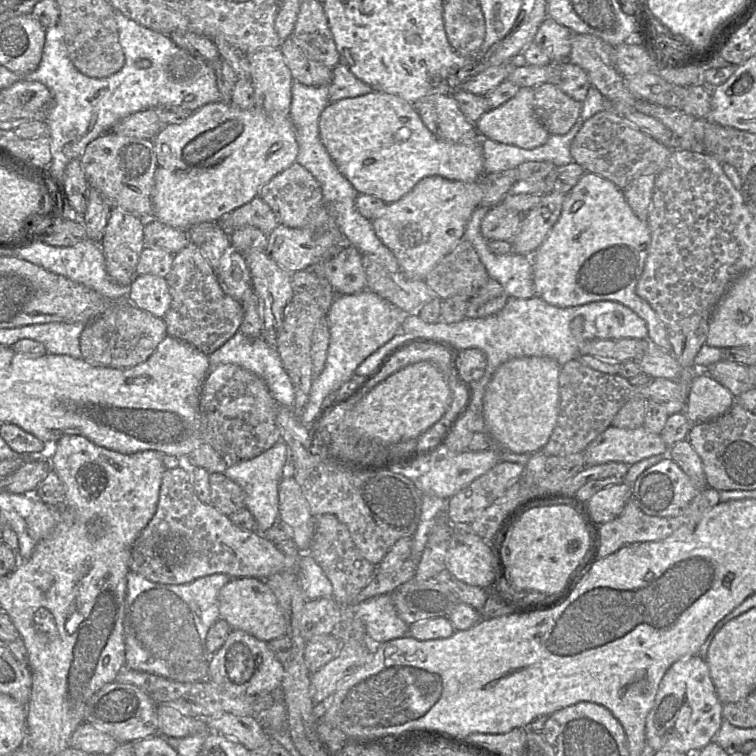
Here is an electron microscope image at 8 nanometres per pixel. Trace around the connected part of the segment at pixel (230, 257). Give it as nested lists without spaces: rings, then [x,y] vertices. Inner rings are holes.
[[[230,246],[221,256],[217,277],[225,293],[242,302],[251,286],[251,274],[245,256]]]

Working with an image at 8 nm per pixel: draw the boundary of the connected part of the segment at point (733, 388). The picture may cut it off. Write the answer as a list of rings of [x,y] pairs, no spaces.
[[[721,359],[707,368],[707,373],[729,389],[734,398],[755,387],[749,366]]]

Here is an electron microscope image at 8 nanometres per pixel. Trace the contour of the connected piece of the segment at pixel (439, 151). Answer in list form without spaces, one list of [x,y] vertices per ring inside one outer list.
[[[375,91],[330,103],[319,118],[319,134],[342,175],[359,194],[372,195],[389,204],[401,199],[422,179],[441,176],[452,181],[478,181],[484,174],[479,142],[453,143],[439,139],[424,124],[414,105],[399,96]]]

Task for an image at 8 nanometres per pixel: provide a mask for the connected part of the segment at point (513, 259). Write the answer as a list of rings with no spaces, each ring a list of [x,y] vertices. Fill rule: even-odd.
[[[478,206],[474,210],[466,225],[463,238],[469,241],[475,248],[482,264],[485,266],[488,276],[498,281],[509,297],[520,299],[532,298],[536,295],[536,292],[531,256],[525,256],[514,252],[501,255],[494,254],[488,247],[489,240],[486,240],[481,233],[481,221],[489,209],[490,207]]]

